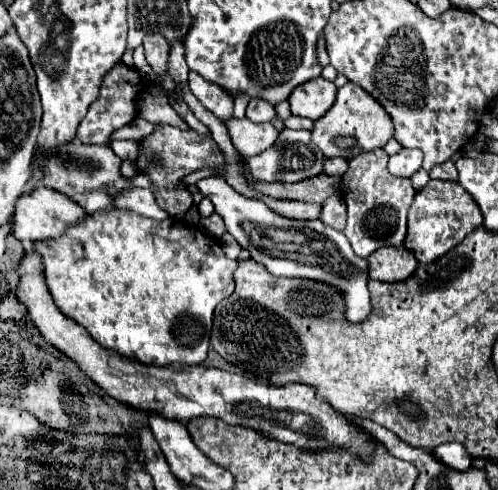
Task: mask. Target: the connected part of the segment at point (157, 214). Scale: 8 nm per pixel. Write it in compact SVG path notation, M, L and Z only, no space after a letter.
M135 188L133 192L123 192L115 198L115 208L125 208L125 210L133 210L141 216L149 216L155 220L163 220L167 218L167 214L157 206L155 196L151 190L145 188Z

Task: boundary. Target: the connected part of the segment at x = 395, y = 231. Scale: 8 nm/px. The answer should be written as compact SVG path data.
M381 148L351 158L349 170L345 172L341 184L341 196L349 212L345 236L349 238L355 254L363 258L383 246L401 246L407 234L407 212L415 190L409 180L391 176L387 172L387 158L389 156Z

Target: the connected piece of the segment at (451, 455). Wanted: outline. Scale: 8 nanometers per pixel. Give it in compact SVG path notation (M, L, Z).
M447 442L447 444L439 444L431 450L431 454L443 462L445 466L453 468L453 470L459 470L459 472L465 472L471 468L471 458L467 456L467 450L461 446L461 444L455 444L455 442Z

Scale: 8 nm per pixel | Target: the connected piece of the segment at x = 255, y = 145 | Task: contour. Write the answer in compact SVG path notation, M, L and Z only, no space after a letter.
M231 118L225 126L231 134L233 146L241 156L261 154L263 150L271 148L279 136L279 132L273 128L271 122L255 124L247 118Z

